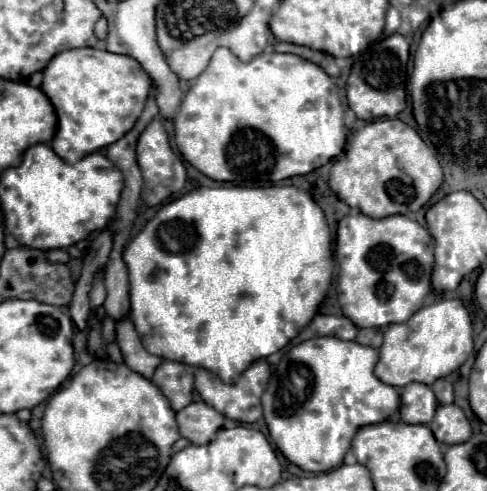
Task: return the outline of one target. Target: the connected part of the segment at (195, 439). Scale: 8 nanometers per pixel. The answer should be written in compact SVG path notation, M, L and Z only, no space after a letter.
M198 401L184 407L184 411L178 411L176 421L182 437L186 437L194 445L206 445L216 437L218 429L222 429L224 415L208 403Z

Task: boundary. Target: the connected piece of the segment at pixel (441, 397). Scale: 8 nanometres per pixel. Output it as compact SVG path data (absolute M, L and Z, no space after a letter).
M438 379L434 385L432 385L432 391L436 393L436 399L440 405L444 403L452 403L454 401L454 393L452 393L452 385L448 379Z

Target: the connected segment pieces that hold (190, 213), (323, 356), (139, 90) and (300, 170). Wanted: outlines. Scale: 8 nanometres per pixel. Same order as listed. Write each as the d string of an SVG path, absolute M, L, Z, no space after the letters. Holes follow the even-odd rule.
M270 185L270 187L264 187L264 199L268 199L268 207L272 207L272 211L276 211L276 207L280 207L280 219L272 219L272 215L268 215L268 207L260 207L260 211L256 211L256 187L200 187L200 189L194 189L186 195L182 195L180 199L174 199L170 201L168 205L160 207L156 217L150 219L144 228L130 243L128 247L124 249L124 263L128 267L128 275L130 275L130 305L132 305L132 323L142 339L142 345L152 353L152 355L158 355L162 359L168 359L168 361L178 361L178 363L186 363L186 365L192 365L192 367L204 367L208 369L210 373L218 375L224 383L236 383L236 377L248 369L248 365L256 359L264 359L276 351L280 351L282 347L286 347L310 321L312 317L317 314L321 303L326 297L328 287L330 287L330 281L332 281L332 274L334 271L334 261L332 261L332 235L330 235L330 229L326 225L326 219L324 219L324 213L322 209L314 203L314 199L296 189L296 187L288 187L288 185ZM176 221L178 225L176 227L200 227L200 231L192 231L190 237L194 239L192 243L192 249L185 253L173 254L168 253L164 247L159 243L160 237L157 235L160 223L166 225L166 223L172 223Z
M338 337L308 339L288 351L278 369L278 375L272 375L268 389L262 395L262 407L270 437L290 463L308 473L320 473L330 471L332 467L340 467L358 427L382 423L400 407L400 395L396 387L380 383L380 379L376 379L376 359L376 349L360 345L356 341L342 341Z
M68 49L58 53L44 69L42 91L58 115L58 131L52 149L66 163L76 163L106 145L124 137L140 117L152 81L148 73L128 55L102 49Z
M218 47L206 67L206 71L196 79L196 83L190 87L190 91L186 93L178 115L174 117L174 133L176 133L176 145L182 153L182 157L194 165L200 173L204 173L206 177L214 179L214 181L230 181L230 183L278 183L282 179L288 177L296 177L296 175L306 175L322 165L326 165L330 159L334 159L336 155L342 153L344 143L346 143L346 127L344 127L344 109L340 105L338 99L338 87L334 85L334 81L314 63L298 57L298 55L288 55L288 53L260 53L258 57L254 57L252 61L244 63L240 61L230 49L226 47Z

